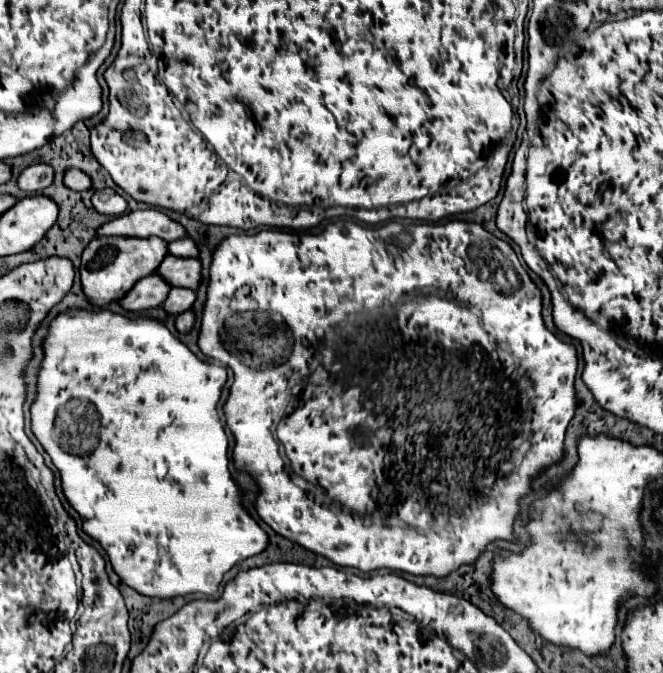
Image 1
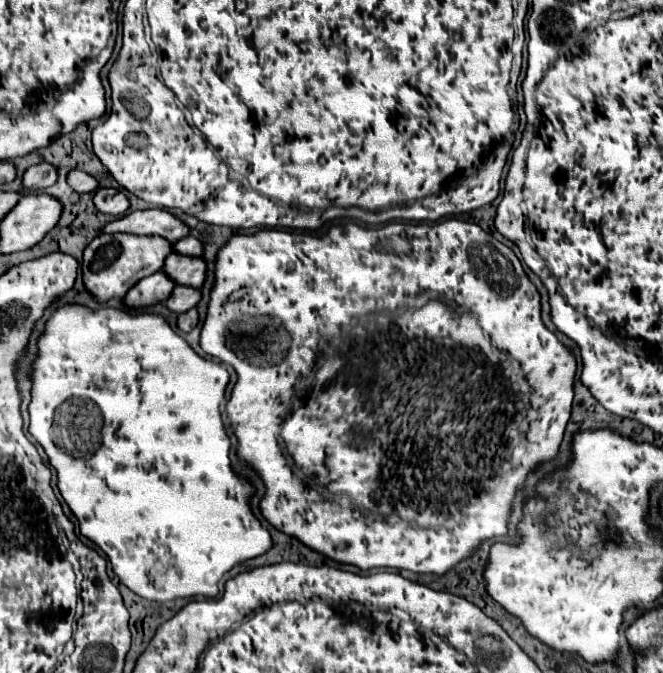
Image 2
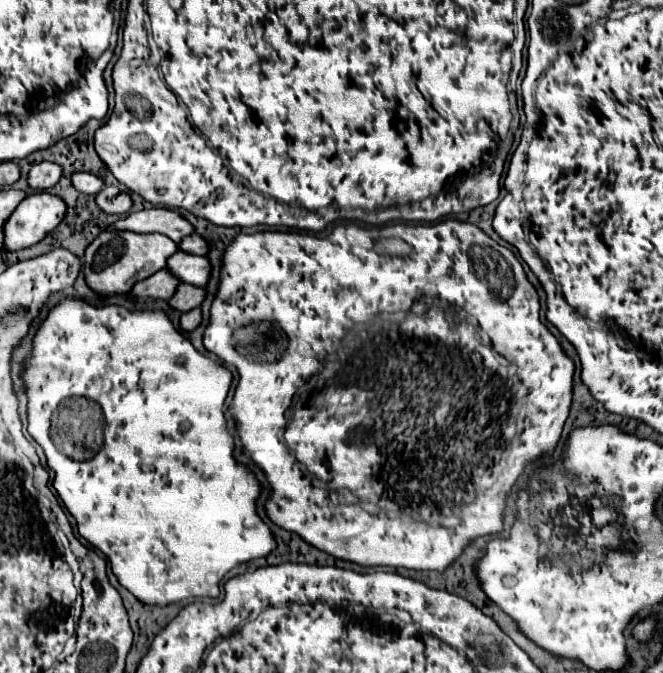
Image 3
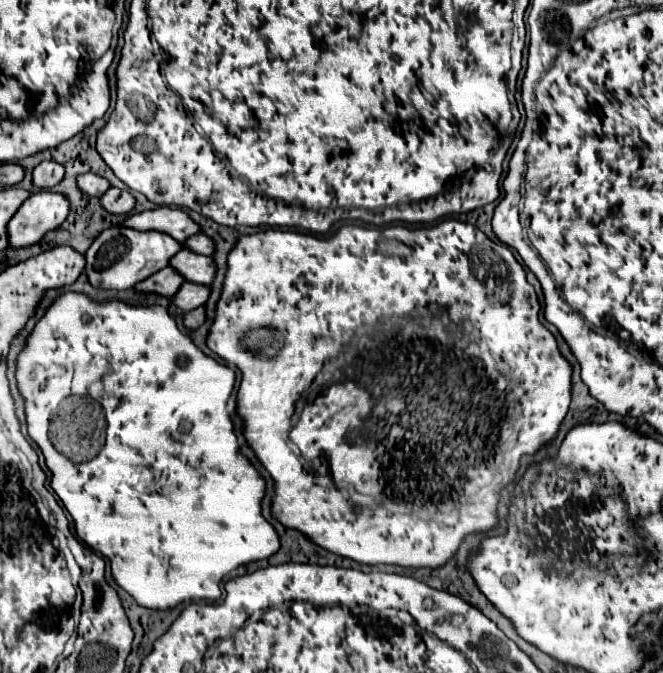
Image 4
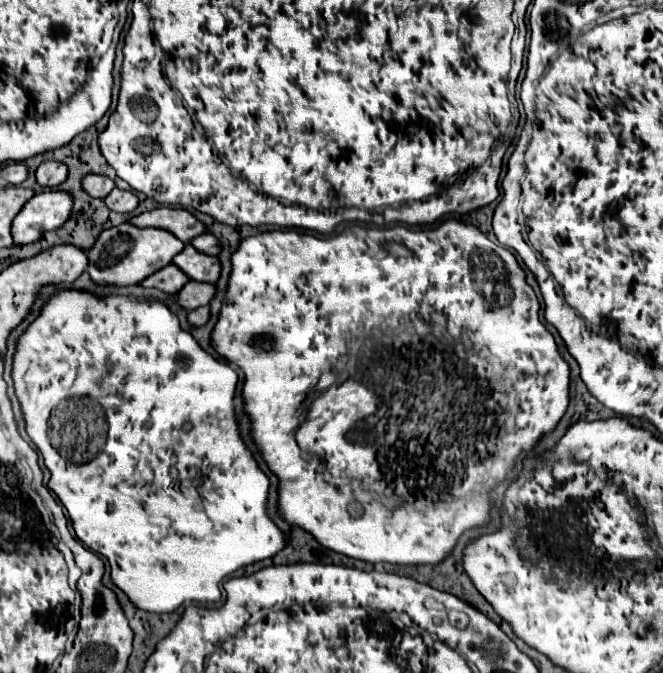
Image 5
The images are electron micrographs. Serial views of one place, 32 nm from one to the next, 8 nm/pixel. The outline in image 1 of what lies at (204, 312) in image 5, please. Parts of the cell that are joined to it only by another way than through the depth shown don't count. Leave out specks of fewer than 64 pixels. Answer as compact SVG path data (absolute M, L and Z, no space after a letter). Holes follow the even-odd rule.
M186 310L184 314L178 314L176 320L174 320L174 326L180 334L186 334L192 328L192 324L194 324L194 312L192 310Z

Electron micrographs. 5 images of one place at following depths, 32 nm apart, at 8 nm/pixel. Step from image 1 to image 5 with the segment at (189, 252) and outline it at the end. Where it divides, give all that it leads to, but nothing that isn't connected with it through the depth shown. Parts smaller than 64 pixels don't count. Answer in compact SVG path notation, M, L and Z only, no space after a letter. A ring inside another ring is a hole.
M200 234L200 236L192 238L190 244L192 244L198 252L204 252L204 254L208 254L208 256L216 256L216 252L220 252L220 244L216 244L216 238L214 238L214 236L208 236L208 234Z

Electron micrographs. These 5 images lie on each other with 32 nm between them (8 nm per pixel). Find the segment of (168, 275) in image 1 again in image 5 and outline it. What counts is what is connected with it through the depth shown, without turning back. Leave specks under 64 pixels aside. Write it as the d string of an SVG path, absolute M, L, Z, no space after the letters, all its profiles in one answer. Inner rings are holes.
M188 244L184 246L184 250L180 254L176 254L172 264L178 266L190 280L196 280L196 282L214 284L218 280L218 274L220 274L220 264L216 258L204 256L202 252L188 248Z

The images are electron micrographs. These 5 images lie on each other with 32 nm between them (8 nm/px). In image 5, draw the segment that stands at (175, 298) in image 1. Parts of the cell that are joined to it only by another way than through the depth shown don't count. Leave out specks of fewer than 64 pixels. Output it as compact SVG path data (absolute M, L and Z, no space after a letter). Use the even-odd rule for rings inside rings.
M186 282L182 292L178 292L178 304L184 310L194 310L206 306L214 296L214 284L200 284L200 282Z

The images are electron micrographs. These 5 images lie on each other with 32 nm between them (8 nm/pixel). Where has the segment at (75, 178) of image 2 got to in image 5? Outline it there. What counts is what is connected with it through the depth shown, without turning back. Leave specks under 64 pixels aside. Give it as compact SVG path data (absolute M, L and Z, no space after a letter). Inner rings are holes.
M86 174L82 178L82 188L92 196L92 198L104 198L108 190L114 188L114 182L106 176L98 176L98 174Z

